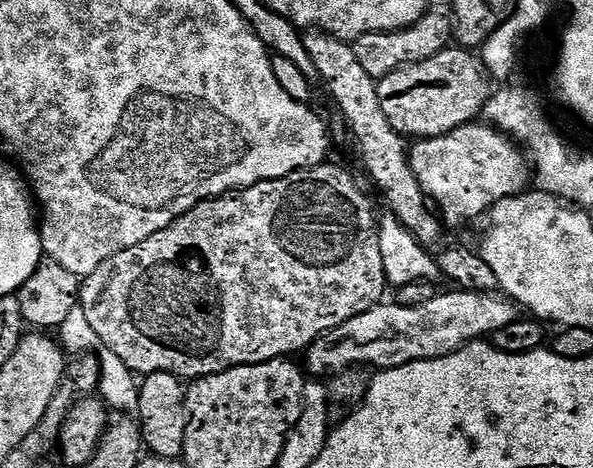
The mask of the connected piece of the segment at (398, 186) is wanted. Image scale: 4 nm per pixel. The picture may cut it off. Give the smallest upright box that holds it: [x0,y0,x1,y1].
[302,30,444,249]

